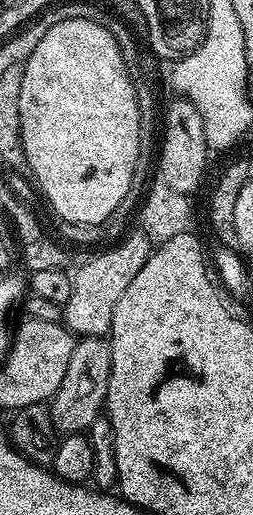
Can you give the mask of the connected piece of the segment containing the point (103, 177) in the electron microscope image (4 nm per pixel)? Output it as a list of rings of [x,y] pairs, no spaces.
[[[97,18],[65,19],[52,25],[48,33],[44,33],[32,57],[28,57],[28,61],[24,64],[24,81],[20,85],[20,133],[28,171],[34,174],[34,179],[38,182],[39,189],[46,194],[51,209],[66,222],[66,225],[96,225],[113,214],[121,203],[126,202],[126,194],[132,185],[133,170],[136,169],[140,153],[140,109],[137,107],[137,93],[134,91],[129,71],[125,67],[124,57],[116,45],[116,37],[112,37],[105,22]]]

